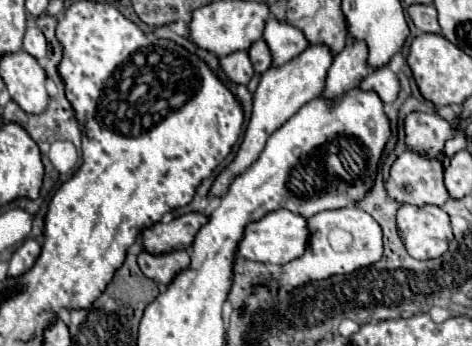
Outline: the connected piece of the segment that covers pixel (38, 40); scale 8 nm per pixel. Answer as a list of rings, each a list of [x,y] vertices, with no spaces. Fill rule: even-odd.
[[[29,26],[23,38],[23,50],[29,52],[33,58],[43,58],[47,54],[47,40],[37,26]]]

